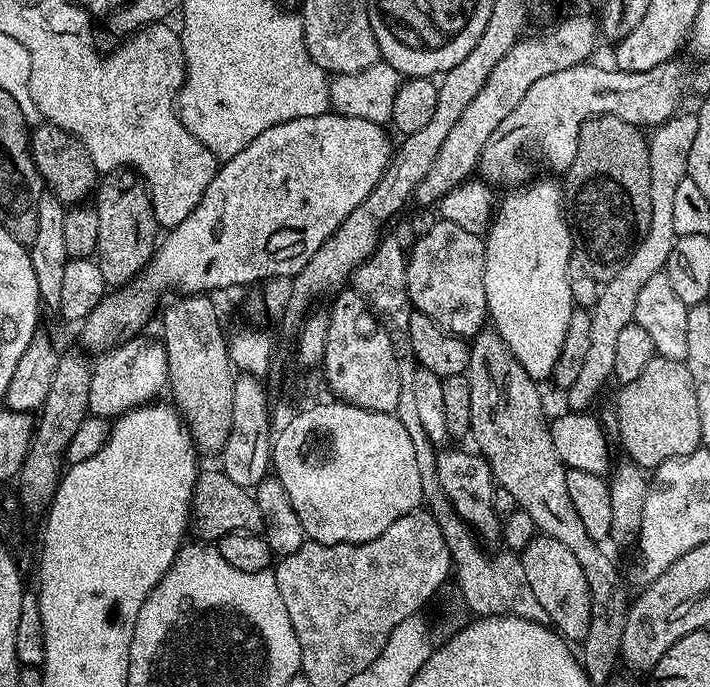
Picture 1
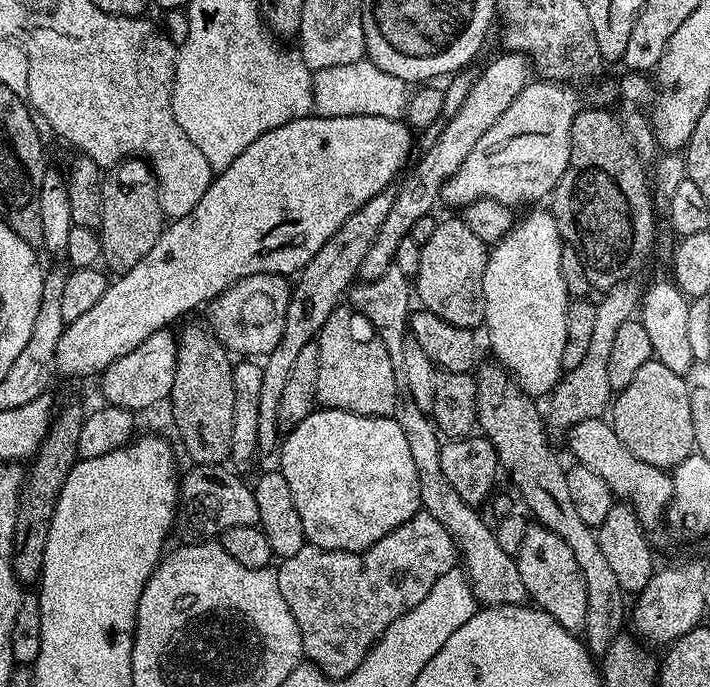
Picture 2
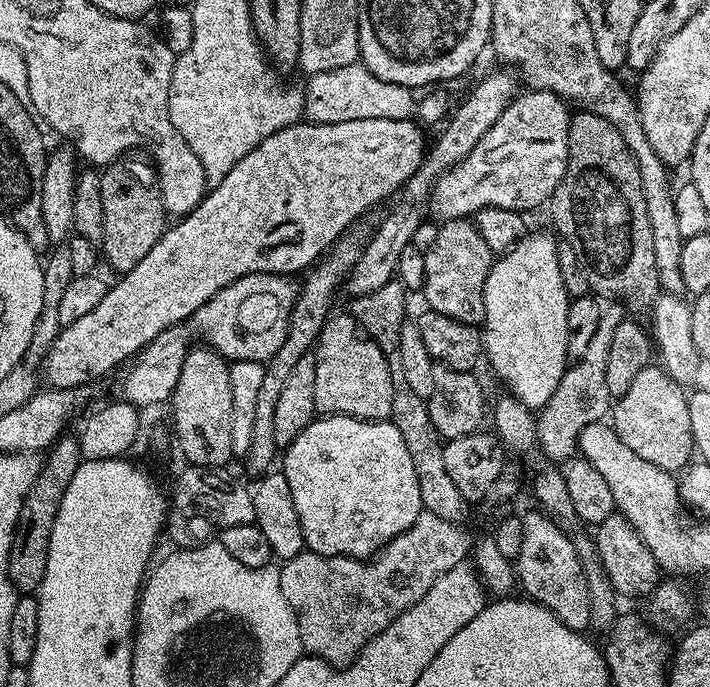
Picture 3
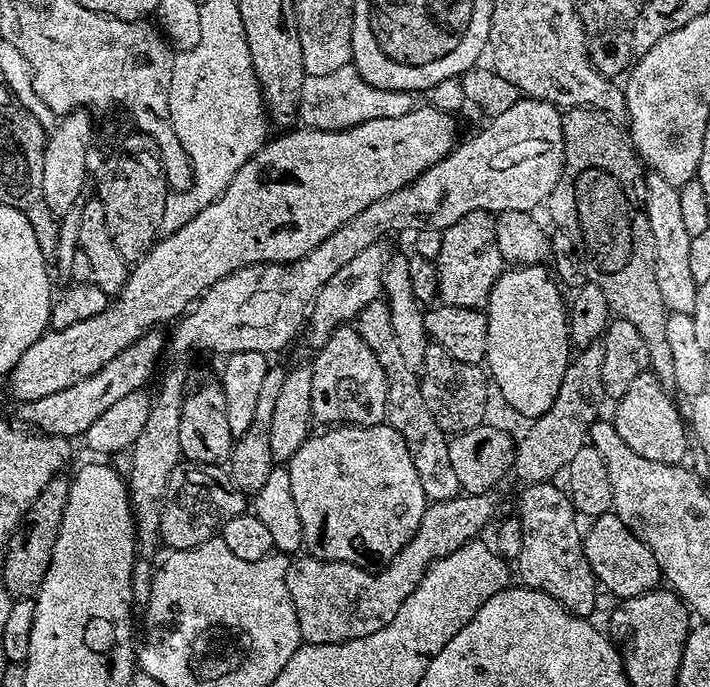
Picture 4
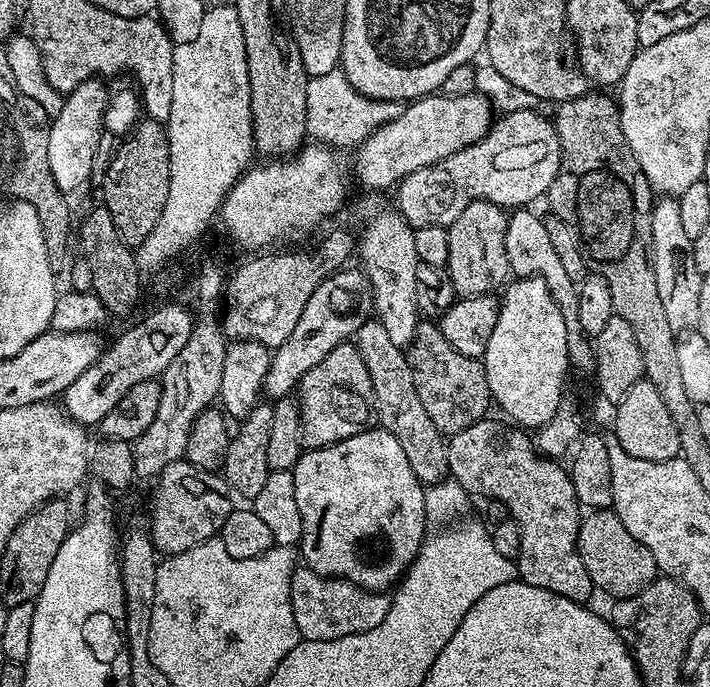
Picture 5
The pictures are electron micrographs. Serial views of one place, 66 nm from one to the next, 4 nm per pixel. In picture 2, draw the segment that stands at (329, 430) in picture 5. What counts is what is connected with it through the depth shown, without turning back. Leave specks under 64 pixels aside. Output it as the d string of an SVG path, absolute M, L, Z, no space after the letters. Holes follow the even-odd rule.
M337 306L322 326L318 337L320 353L316 399L326 408L363 416L392 416L398 403L398 368L393 353L378 338L359 340L352 325L352 316L354 312L351 307Z

